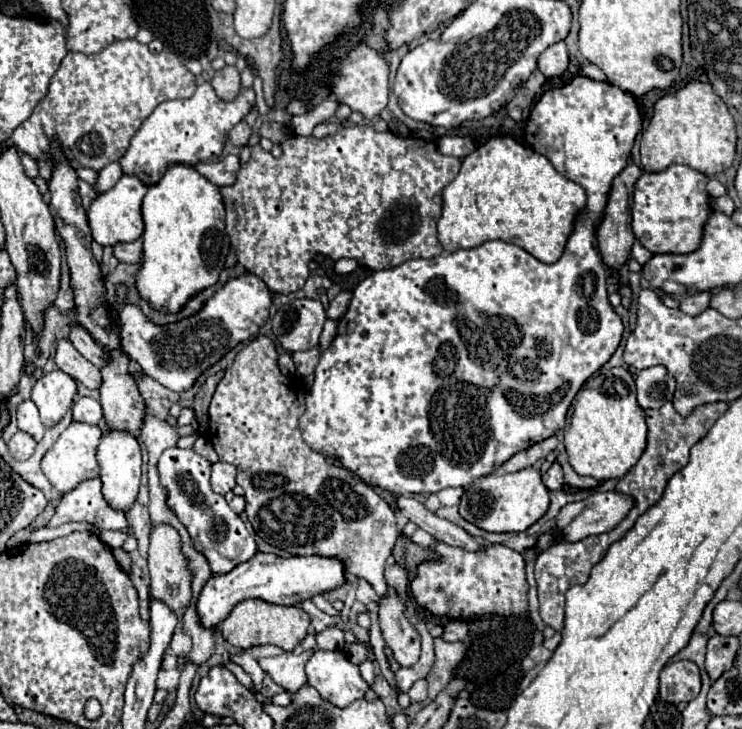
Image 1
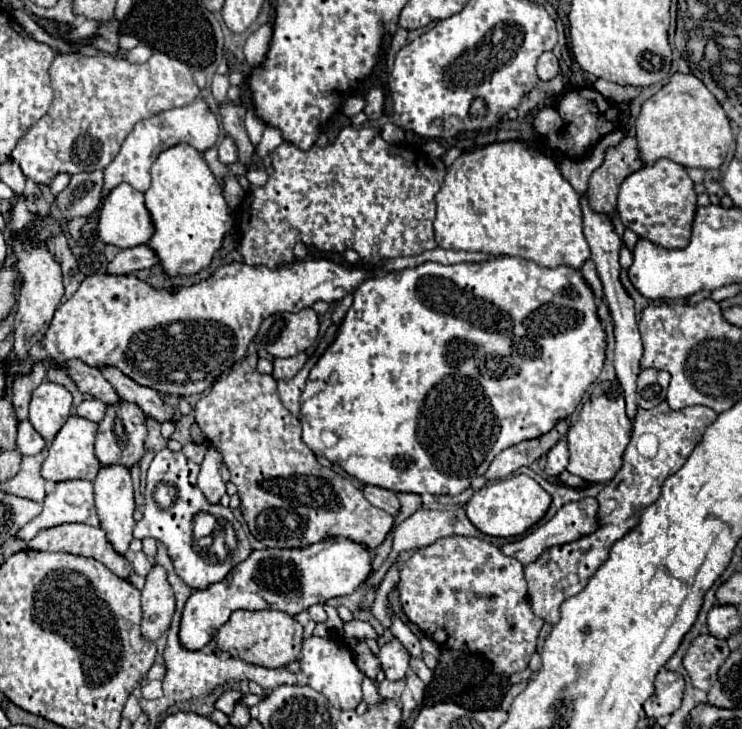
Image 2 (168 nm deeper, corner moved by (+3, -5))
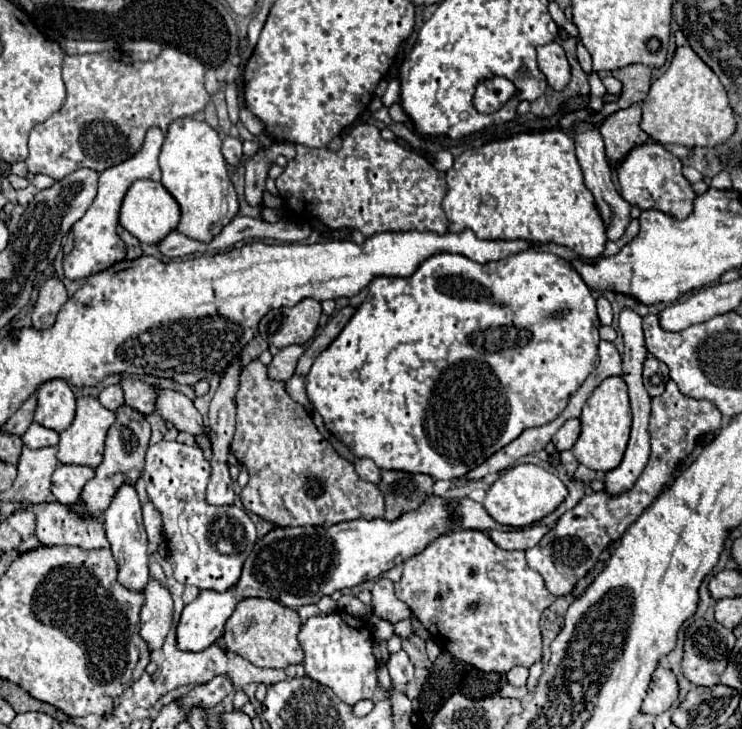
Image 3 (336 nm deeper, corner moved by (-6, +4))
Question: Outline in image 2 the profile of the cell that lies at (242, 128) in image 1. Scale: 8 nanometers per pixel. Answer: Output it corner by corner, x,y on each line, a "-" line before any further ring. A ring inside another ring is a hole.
226,136
226,138
218,144
218,160
228,166
228,164
234,164
236,158
238,158
238,150
236,150
236,146
234,146
234,140

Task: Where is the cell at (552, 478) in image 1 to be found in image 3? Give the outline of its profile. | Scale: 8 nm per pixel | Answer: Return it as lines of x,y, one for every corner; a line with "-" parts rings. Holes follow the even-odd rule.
571,419
571,421
567,421
567,423
555,433
555,437
553,437
551,443
553,443
555,449
561,453
561,451
571,449
577,439
579,439
579,419

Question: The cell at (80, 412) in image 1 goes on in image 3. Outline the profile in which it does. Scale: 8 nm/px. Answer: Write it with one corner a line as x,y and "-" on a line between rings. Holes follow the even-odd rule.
109,385
99,393
99,403
107,407
109,411
115,411
119,405
123,405
123,391
119,385

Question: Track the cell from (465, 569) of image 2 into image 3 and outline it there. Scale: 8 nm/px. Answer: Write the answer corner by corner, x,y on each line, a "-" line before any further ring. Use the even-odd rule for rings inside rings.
453,529
429,543
421,553
413,555
403,565
403,577
395,583
395,595
409,605
413,615
431,633
431,639
457,659
489,673
507,673
515,665
531,667
541,659
541,613
555,601
547,593
543,577
535,573
527,561
525,551
505,551
493,543
485,531

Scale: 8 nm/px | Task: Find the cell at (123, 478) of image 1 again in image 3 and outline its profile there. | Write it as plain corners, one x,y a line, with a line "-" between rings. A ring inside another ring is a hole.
123,483
117,493
111,499
111,505
103,511
105,517
105,531
107,539
111,543
113,557
119,565
119,583
133,591
141,591
143,585
149,581
149,569
147,569
147,533
143,527
143,515
141,515
141,503
137,497
137,491
131,483

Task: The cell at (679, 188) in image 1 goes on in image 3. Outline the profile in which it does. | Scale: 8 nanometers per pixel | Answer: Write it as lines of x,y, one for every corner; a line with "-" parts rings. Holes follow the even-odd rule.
661,143
639,145
617,167
621,195
629,205
639,207
641,211
659,209
671,215
673,219
683,221
693,213
697,193
691,189
691,183
683,177
681,169
683,163
673,153
669,153

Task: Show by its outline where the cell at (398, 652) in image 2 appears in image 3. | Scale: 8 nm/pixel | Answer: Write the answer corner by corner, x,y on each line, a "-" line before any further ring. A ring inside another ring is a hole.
405,651
391,653
391,657
387,661
387,669
389,669
389,675
391,675
395,685
397,683
409,683
413,679
413,663
409,661

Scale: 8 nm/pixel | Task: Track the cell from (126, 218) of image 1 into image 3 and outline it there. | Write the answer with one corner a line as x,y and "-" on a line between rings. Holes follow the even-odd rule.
135,181
121,205
119,223
141,243
155,245
155,241
161,241
167,233
171,233
179,223
179,207
177,201
167,193
167,189
161,183
155,181

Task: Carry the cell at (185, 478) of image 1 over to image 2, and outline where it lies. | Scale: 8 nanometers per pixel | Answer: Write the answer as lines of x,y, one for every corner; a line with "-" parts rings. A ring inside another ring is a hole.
168,448
160,450
154,454
154,460
150,462
150,468
148,468
148,474
146,474
146,490
144,490
144,516
142,520
136,524
134,528
134,538
154,538
158,542
162,542
166,548
168,548
168,554
174,562
174,570
176,574
184,580
184,584
188,584
190,588
194,590
204,590
220,580
226,578
226,574
236,566
240,564
242,560
248,558
250,554
250,544
248,544
248,538
240,526
240,522
234,518
232,510
230,508
224,508
222,504
210,504
206,502
204,494
198,490
196,486
196,476
198,476
198,470
200,466
194,464
192,460
188,460
182,452
172,452
-
158,482
164,482
164,484
170,484
176,488
176,498
174,498
174,504
168,508
168,510
162,510
156,500
154,500
154,490
156,490
156,484
-
198,512
208,512
208,514
214,514
214,516
220,516
224,520
228,520
234,530
236,530
236,540
238,540
238,546
236,546
236,552
232,552
232,558
228,558
226,562
218,562
216,566
210,566
206,560
202,560
202,556
194,550
194,542
192,542
192,520

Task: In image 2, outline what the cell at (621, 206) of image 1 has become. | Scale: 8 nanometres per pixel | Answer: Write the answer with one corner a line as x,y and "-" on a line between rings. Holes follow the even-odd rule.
624,136
616,146
610,146
606,150
602,166
592,172
588,182
588,198
592,208
596,212
612,216
612,212
616,210
620,184
626,176
640,170
642,166
644,164
640,160
634,136

